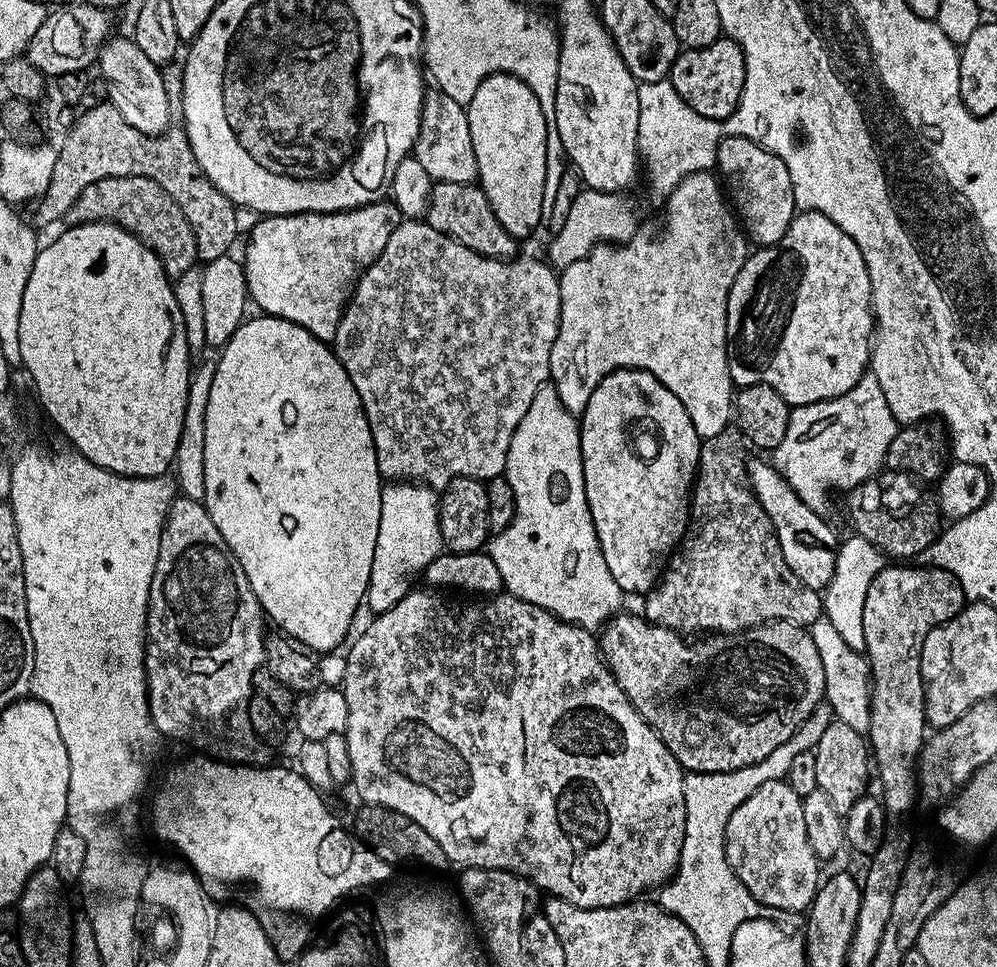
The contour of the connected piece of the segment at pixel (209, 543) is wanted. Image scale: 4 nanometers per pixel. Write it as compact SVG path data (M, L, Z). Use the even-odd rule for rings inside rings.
M178 496L168 508L164 530L160 535L158 566L155 567L155 576L151 580L151 590L148 595L147 608L147 638L145 640L144 669L147 672L148 704L151 707L151 718L160 734L165 738L182 740L192 747L202 751L223 763L246 764L249 767L267 767L273 763L275 749L267 745L260 736L256 735L250 724L248 716L249 702L255 691L254 678L258 670L265 665L266 660L266 635L264 636L266 615L248 582L248 577L238 562L234 552L226 544L222 534L208 514L203 501L186 499Z

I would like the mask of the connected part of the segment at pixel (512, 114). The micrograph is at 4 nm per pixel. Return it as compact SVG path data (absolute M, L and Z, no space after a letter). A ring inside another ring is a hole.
M499 72L487 76L474 90L466 111L478 162L478 187L486 194L494 218L510 235L531 237L538 218L542 218L542 190L546 186L546 118L538 98L521 80Z

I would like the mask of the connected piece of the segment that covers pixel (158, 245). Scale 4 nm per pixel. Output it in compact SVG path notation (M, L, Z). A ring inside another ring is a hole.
M102 178L86 186L86 190L78 194L78 202L70 206L63 223L68 226L108 223L134 234L134 238L141 240L158 257L165 274L173 282L198 264L192 227L186 222L182 210L178 210L178 202L174 202L174 198L170 198L170 194L150 178Z

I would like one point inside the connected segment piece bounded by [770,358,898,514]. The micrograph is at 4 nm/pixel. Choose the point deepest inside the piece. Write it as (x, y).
(840, 442)

